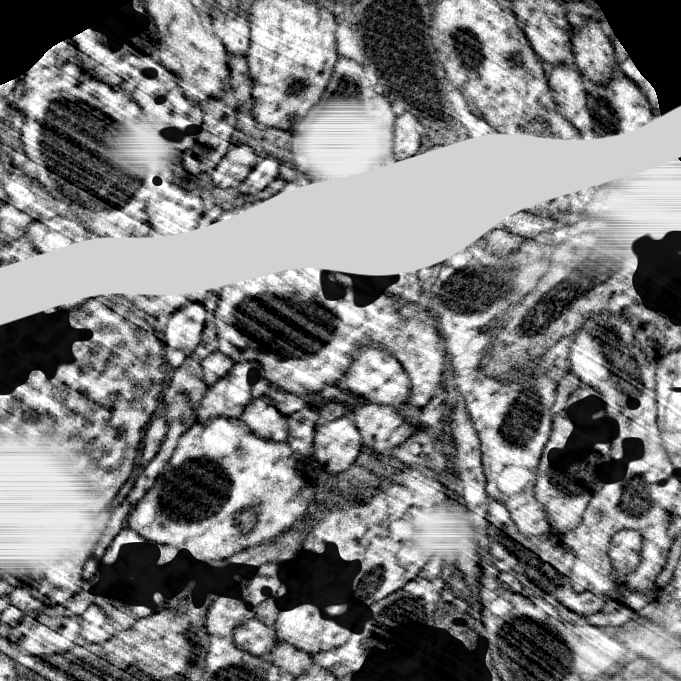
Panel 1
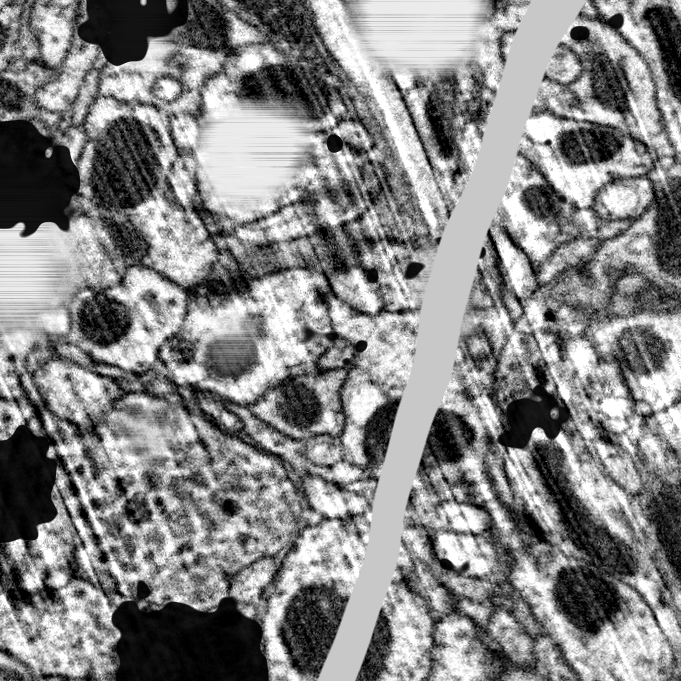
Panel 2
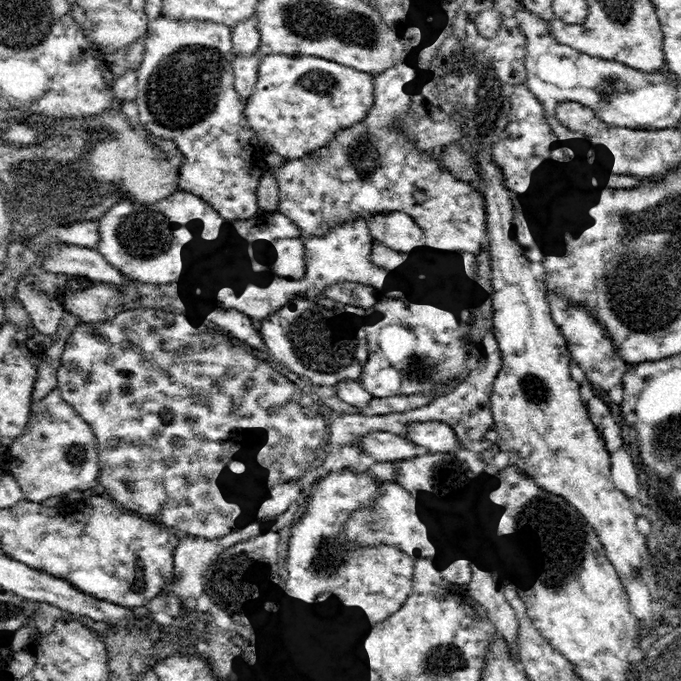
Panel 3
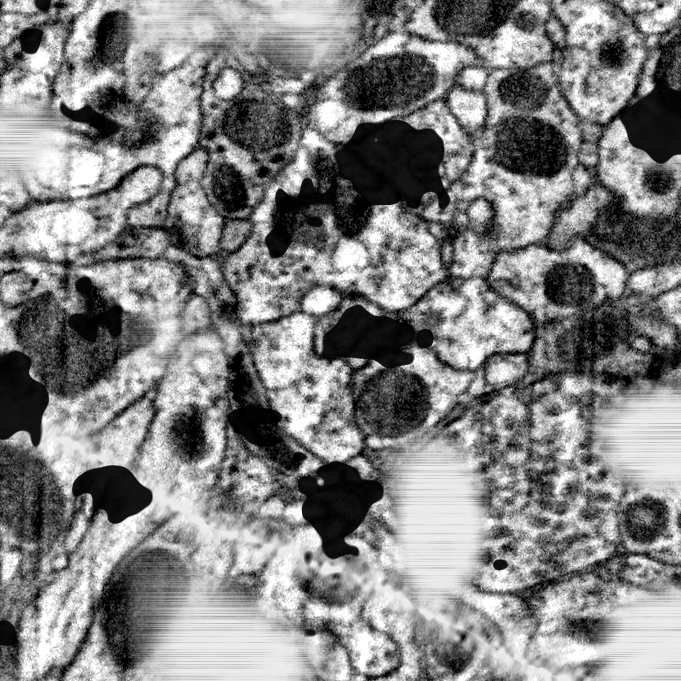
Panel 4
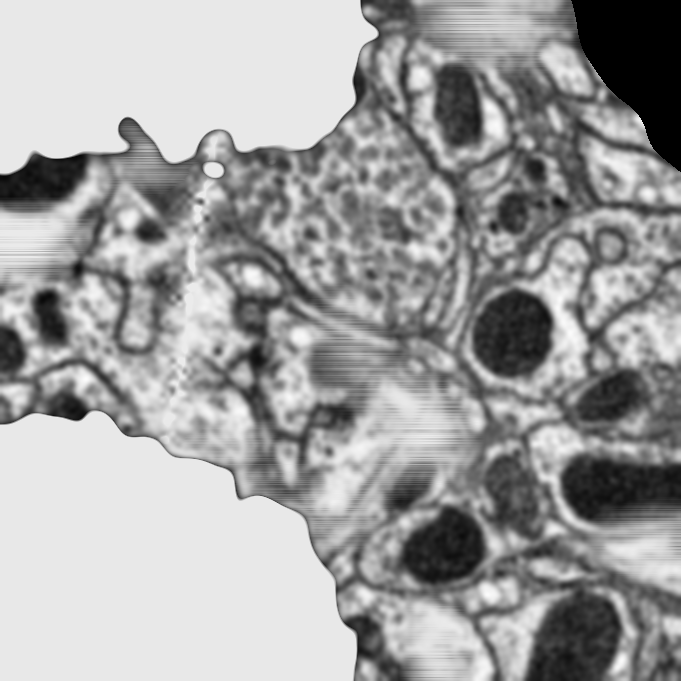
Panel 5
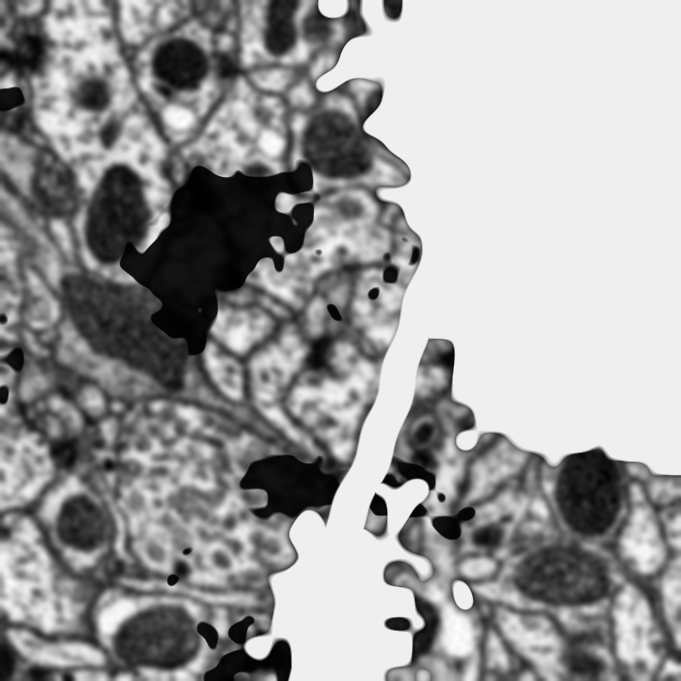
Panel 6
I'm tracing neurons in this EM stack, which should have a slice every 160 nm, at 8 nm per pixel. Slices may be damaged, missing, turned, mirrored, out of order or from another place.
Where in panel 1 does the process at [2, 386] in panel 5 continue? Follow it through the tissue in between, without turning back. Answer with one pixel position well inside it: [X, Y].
[251, 635]

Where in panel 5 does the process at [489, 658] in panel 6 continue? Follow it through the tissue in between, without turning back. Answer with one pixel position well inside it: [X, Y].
[510, 417]

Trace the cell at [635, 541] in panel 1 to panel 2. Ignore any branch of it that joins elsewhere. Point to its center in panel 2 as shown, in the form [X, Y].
[559, 64]

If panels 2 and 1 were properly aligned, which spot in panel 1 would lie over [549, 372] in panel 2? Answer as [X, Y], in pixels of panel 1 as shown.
[426, 327]

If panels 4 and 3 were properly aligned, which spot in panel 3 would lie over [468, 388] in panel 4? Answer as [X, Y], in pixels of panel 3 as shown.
[247, 327]

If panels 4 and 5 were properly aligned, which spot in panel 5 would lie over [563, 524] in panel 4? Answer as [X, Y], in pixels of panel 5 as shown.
[374, 163]

